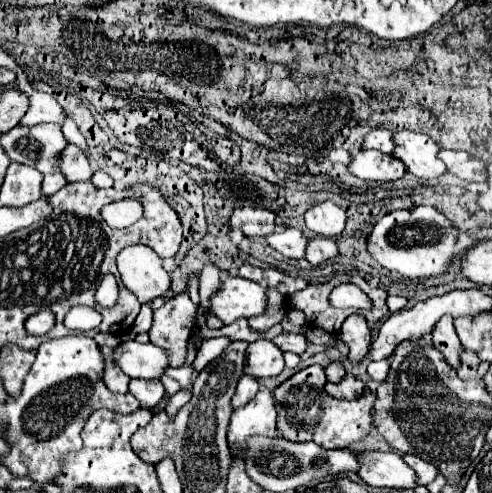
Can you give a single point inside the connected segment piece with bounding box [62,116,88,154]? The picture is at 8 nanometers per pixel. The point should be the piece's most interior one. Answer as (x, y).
(70, 130)

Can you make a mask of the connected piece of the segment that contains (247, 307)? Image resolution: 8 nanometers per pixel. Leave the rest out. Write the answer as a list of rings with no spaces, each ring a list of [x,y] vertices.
[[[226,276],[222,286],[210,296],[210,312],[224,324],[238,318],[252,318],[262,314],[266,306],[266,288],[240,276]]]

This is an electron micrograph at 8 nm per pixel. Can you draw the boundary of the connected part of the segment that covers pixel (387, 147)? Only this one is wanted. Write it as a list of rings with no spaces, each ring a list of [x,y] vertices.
[[[376,128],[364,136],[362,148],[374,148],[384,154],[392,154],[392,132],[386,128]]]

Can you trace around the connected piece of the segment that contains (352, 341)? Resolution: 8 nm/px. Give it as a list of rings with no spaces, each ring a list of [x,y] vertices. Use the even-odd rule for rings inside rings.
[[[352,314],[344,320],[337,336],[350,346],[350,354],[348,354],[350,360],[360,362],[368,352],[368,344],[372,340],[372,330],[368,328],[368,322],[364,316]]]

